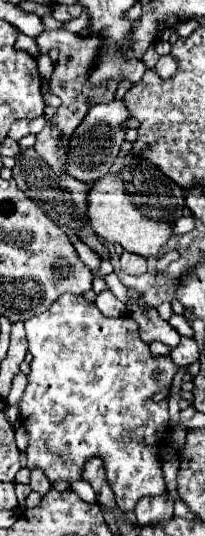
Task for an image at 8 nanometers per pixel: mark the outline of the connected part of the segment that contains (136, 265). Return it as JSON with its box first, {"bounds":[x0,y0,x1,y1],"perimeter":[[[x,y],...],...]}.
{"bounds":[120,251,148,275],"perimeter":[[[124,251],[120,255],[120,265],[122,265],[122,271],[128,275],[142,275],[148,269],[144,257],[140,257],[136,253],[128,253],[128,251]]]}

